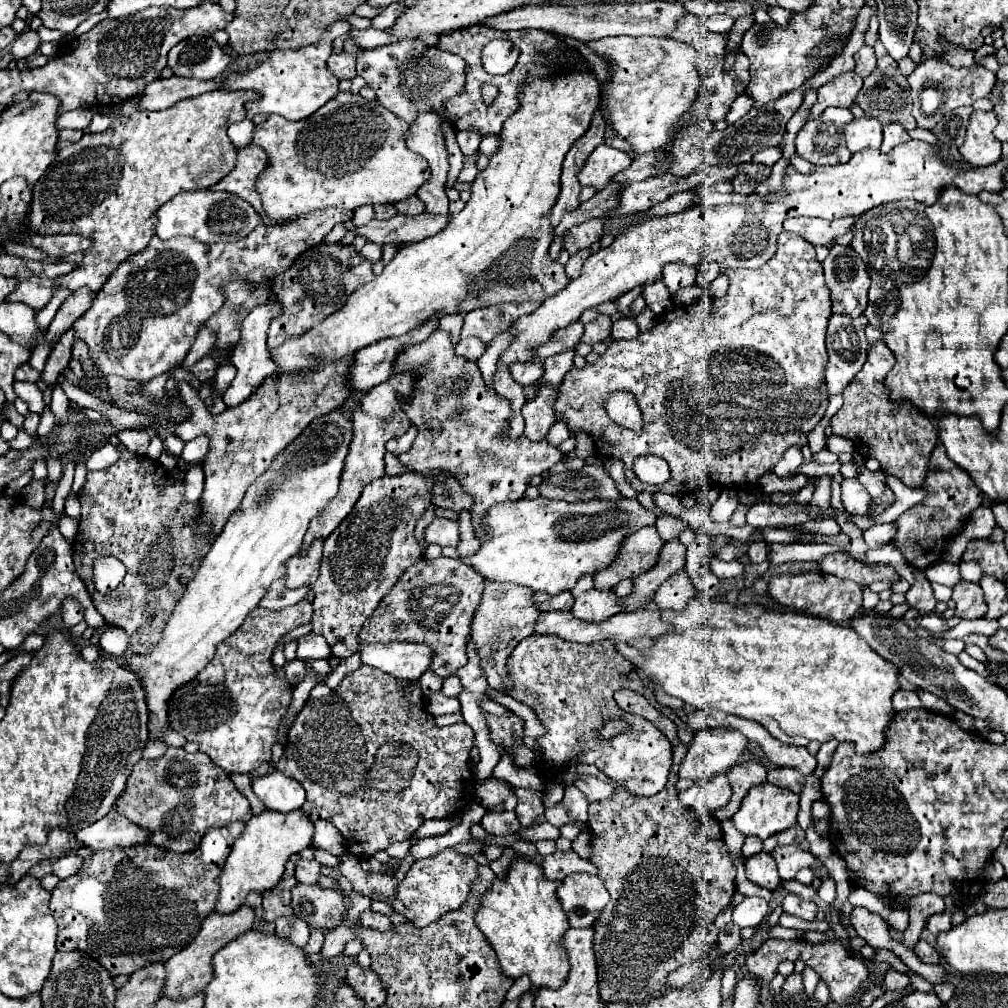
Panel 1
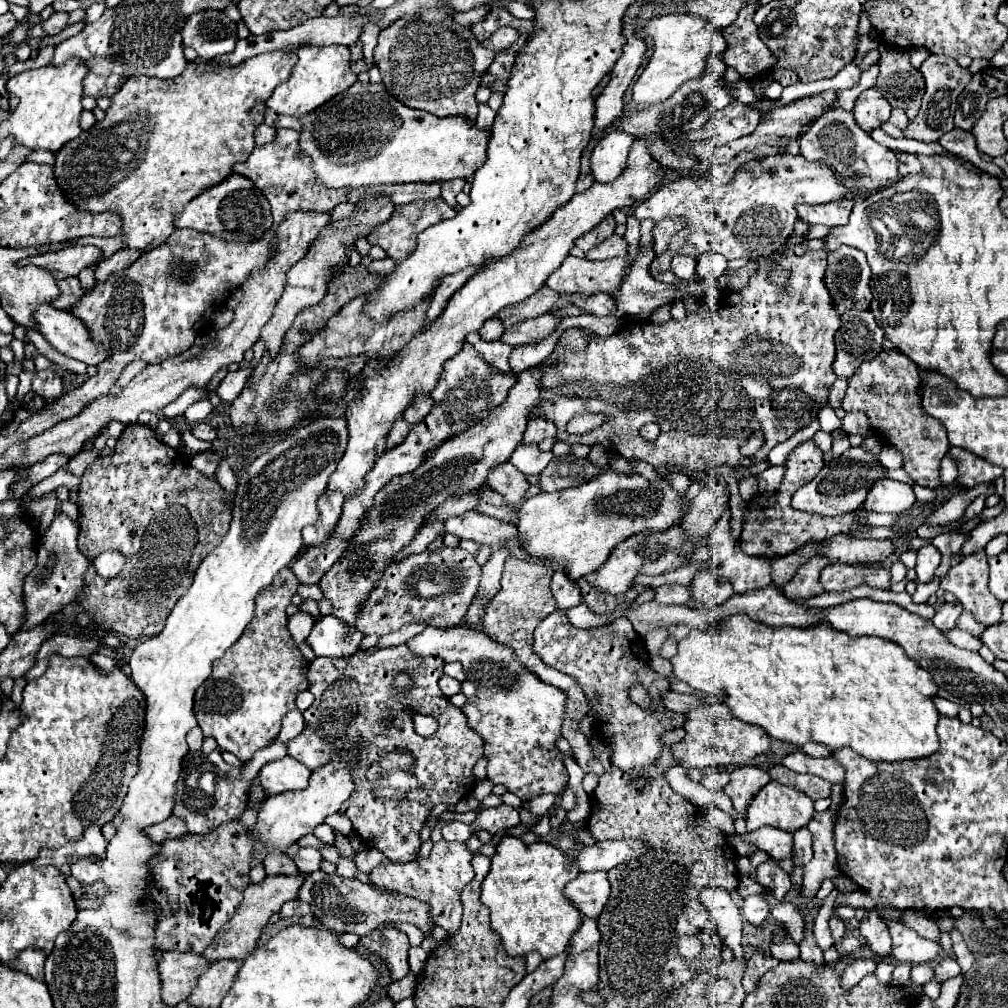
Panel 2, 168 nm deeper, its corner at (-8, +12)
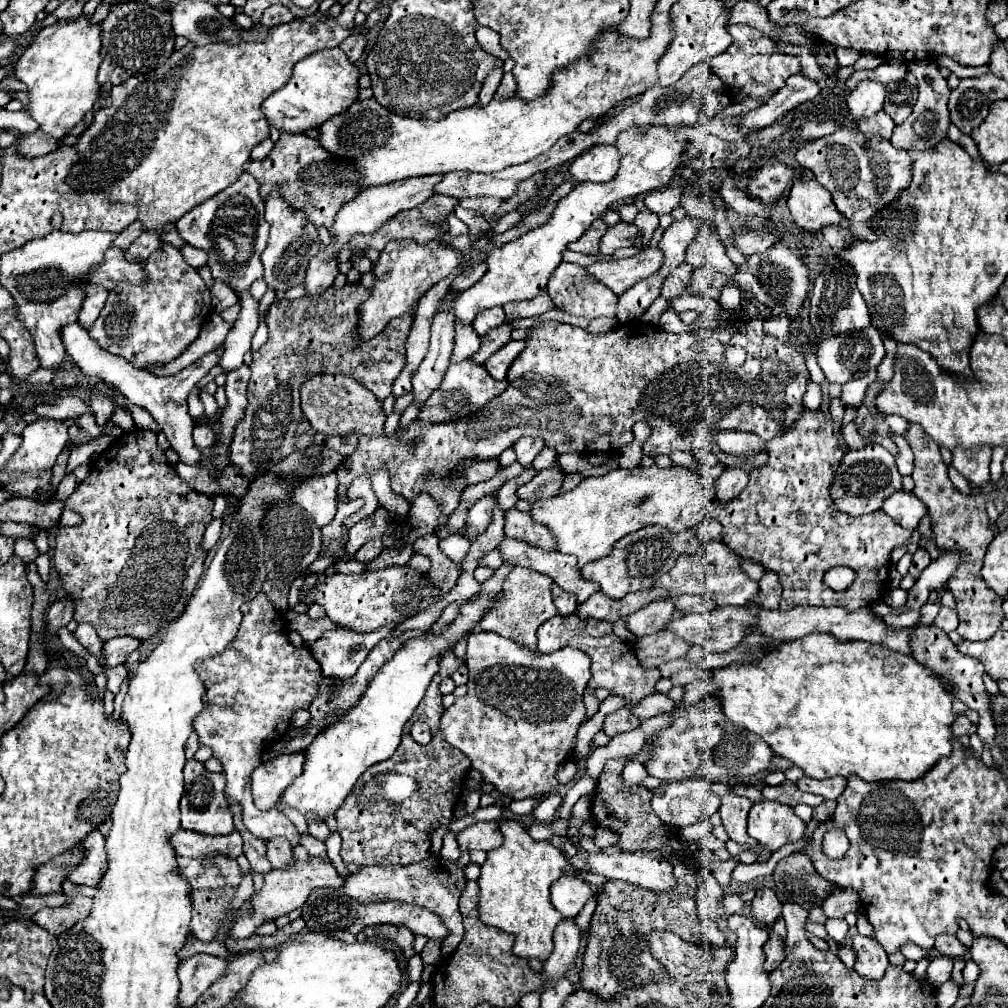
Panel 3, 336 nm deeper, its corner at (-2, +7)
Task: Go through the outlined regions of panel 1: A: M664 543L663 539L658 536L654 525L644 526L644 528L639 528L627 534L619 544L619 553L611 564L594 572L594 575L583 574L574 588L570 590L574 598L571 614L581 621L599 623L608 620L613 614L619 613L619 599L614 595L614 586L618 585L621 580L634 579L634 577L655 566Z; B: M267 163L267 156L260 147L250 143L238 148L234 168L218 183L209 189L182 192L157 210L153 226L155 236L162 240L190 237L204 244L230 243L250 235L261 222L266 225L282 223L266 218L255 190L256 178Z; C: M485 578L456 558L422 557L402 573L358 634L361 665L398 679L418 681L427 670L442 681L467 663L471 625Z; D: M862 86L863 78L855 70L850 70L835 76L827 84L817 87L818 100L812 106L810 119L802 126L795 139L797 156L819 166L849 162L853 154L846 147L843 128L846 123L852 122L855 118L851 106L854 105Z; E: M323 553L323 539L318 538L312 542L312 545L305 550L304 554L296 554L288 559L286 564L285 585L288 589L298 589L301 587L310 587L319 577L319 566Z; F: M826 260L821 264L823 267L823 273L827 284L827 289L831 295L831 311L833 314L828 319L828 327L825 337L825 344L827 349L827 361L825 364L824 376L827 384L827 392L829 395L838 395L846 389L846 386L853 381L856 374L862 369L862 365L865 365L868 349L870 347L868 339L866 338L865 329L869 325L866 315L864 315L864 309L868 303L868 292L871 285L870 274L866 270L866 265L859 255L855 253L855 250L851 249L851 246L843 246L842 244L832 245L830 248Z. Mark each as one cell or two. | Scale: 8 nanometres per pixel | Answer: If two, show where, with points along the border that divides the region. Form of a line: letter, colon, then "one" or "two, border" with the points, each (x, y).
A: two, border (593, 575), (592, 584), (597, 589), (612, 591)
B: two, border (209, 190), (224, 190), (242, 197), (251, 205), (262, 221)
C: two, border (359, 645), (398, 640), (425, 644), (431, 650), (431, 660), (428, 669)
D: two, border (850, 107), (843, 105), (829, 106), (816, 117), (810, 119)
E: one
F: two, border (862, 312), (855, 317), (847, 314), (833, 313)

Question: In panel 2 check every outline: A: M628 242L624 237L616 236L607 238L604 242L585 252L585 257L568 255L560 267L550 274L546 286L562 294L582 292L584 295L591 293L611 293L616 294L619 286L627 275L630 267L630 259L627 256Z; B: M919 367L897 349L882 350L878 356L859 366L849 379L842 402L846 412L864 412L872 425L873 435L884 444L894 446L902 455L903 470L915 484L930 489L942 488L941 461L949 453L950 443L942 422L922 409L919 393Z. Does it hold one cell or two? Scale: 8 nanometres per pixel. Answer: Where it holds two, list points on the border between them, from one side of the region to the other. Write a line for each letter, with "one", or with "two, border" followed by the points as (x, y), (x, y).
A: two, border (626, 255), (596, 260), (587, 259), (585, 256)
B: one

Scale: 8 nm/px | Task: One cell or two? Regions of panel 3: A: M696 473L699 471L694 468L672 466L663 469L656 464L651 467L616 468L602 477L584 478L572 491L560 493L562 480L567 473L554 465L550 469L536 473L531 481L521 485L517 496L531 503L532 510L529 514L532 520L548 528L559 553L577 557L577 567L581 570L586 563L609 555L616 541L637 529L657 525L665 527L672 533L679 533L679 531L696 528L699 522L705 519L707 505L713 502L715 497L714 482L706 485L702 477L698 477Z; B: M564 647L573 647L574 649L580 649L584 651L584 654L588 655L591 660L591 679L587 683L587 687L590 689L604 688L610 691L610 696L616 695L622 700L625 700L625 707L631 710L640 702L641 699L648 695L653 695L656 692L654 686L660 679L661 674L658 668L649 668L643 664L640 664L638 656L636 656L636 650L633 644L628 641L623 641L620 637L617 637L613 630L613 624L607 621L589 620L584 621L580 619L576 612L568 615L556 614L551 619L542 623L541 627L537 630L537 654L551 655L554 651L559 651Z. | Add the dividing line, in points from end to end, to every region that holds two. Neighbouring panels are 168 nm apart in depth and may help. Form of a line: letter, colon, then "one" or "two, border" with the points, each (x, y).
A: two, border (559, 493), (545, 498), (531, 503)
B: one

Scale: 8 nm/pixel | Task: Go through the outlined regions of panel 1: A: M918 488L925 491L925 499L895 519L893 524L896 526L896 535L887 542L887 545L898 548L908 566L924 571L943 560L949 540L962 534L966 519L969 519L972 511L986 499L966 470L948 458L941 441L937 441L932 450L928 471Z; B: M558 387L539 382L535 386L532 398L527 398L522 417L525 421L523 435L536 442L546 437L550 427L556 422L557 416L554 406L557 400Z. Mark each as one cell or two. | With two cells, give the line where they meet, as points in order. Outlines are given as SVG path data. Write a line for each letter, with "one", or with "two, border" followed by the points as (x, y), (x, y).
A: one
B: one

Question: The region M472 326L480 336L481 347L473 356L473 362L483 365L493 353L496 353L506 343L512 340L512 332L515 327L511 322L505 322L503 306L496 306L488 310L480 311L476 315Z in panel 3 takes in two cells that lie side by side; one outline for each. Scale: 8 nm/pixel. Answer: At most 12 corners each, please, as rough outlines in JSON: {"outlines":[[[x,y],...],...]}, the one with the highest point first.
{"outlines":[[[503,306],[480,311],[472,326],[480,337],[505,322]],[[511,322],[480,337],[473,362],[483,365],[493,353],[512,340]]]}

